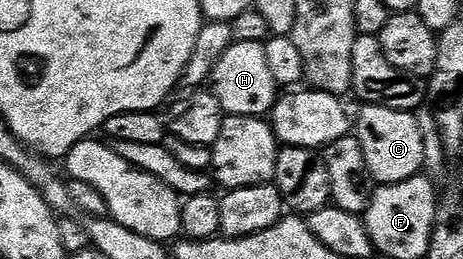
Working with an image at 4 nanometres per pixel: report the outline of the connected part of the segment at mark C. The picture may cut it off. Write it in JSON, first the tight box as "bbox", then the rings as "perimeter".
{"bbox":[355,104,426,186],"perimeter":[[[368,104],[360,108],[362,110],[357,116],[355,114],[355,137],[363,148],[363,156],[367,160],[367,168],[374,183],[382,186],[399,184],[422,173],[426,165],[425,137],[417,123],[417,114]]]}

